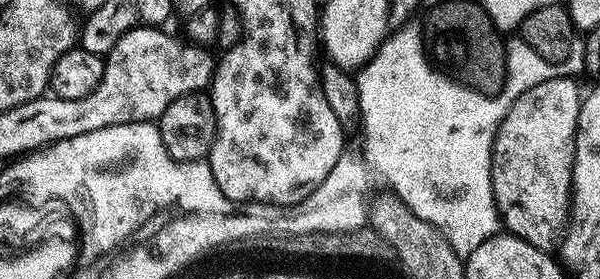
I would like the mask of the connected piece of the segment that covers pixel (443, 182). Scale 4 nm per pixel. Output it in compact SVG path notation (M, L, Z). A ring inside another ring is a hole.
M409 22L403 24L401 28L396 29L387 40L382 41L380 48L369 57L367 63L364 64L354 76L356 90L358 92L358 102L360 103L358 124L364 127L364 149L362 149L362 155L366 166L377 181L385 180L385 182L392 187L390 192L393 197L399 199L401 203L405 204L414 214L418 214L418 218L422 218L426 222L433 224L434 227L440 229L444 237L450 242L450 246L454 246L454 250L459 252L461 257L464 258L469 256L474 250L478 250L478 246L482 246L490 237L497 235L502 228L500 211L496 208L494 186L492 185L492 143L496 138L496 131L502 122L502 118L506 118L510 106L514 106L514 102L518 98L522 98L522 94L526 94L526 90L538 86L538 82L546 82L552 78L552 72L556 72L556 65L546 62L546 58L542 58L533 52L528 52L523 55L524 56L516 56L516 54L509 55L508 77L504 83L503 90L500 91L497 96L484 96L481 92L475 92L466 86L456 83L455 80L445 75L443 71L437 70L425 49L424 33L421 25L416 22Z

